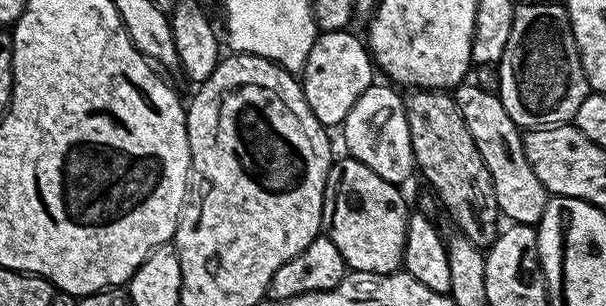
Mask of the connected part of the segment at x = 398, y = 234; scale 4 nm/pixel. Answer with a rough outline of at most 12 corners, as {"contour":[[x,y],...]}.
{"contour":[[362,161],[328,170],[322,231],[345,268],[401,270],[410,208]]}

